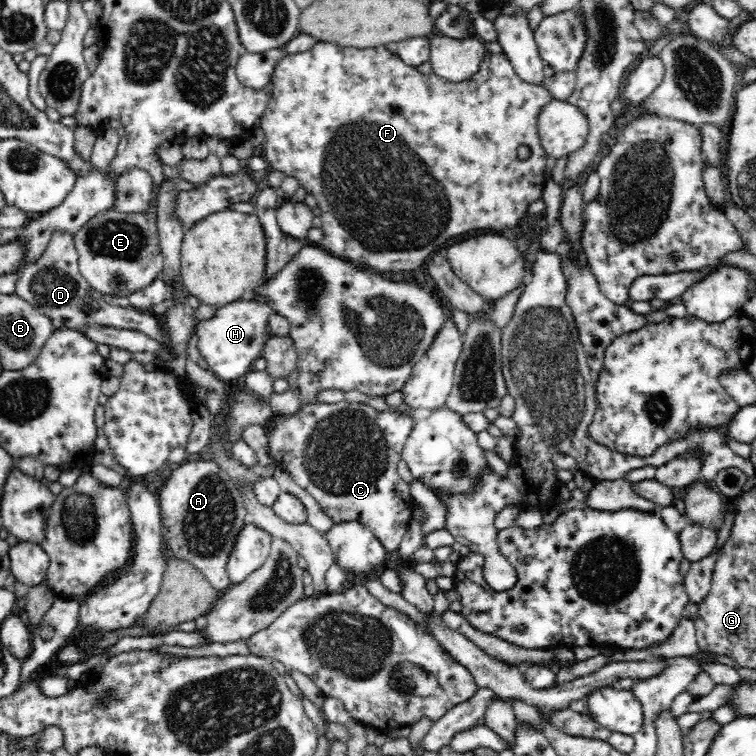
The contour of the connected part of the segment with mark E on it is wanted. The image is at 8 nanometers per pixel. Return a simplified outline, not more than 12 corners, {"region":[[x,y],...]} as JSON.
{"region":[[110,208],[74,233],[98,293],[153,284],[164,258],[150,210]]}

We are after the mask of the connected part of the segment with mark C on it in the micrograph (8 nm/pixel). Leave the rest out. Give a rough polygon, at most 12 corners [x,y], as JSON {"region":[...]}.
{"region":[[316,401],[265,431],[336,524],[391,552],[415,504],[412,416]]}

